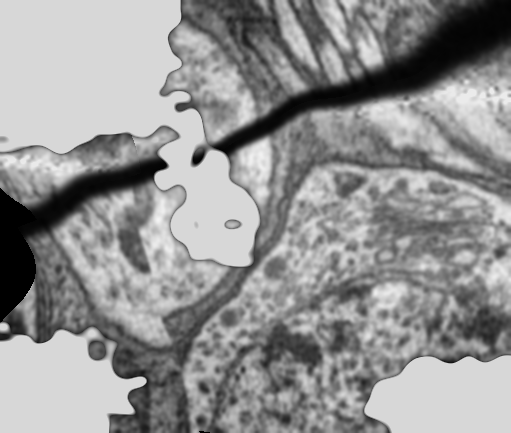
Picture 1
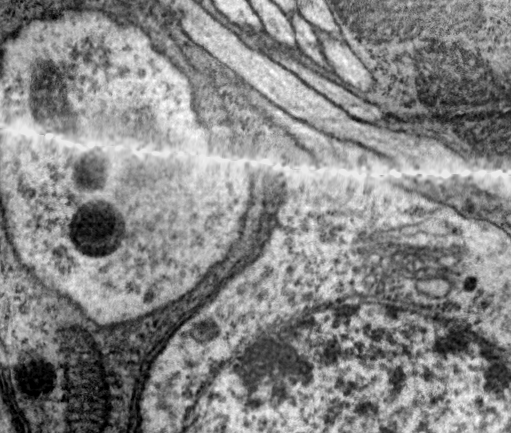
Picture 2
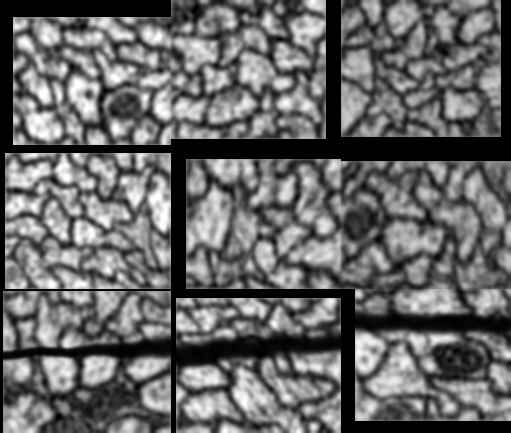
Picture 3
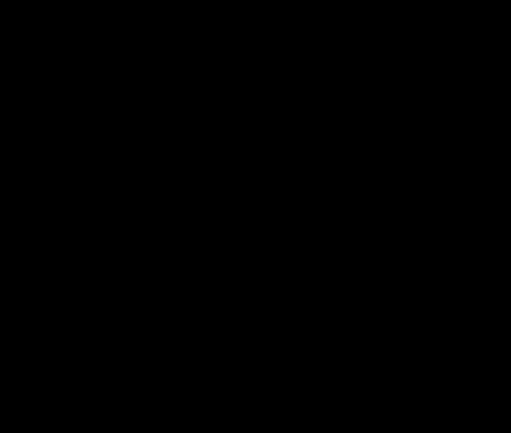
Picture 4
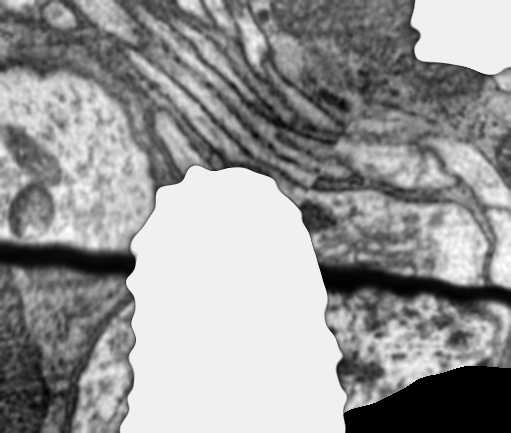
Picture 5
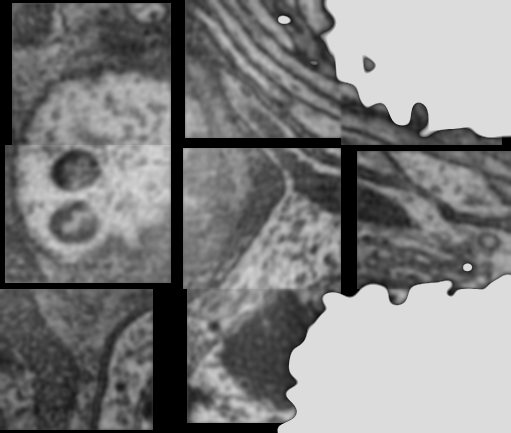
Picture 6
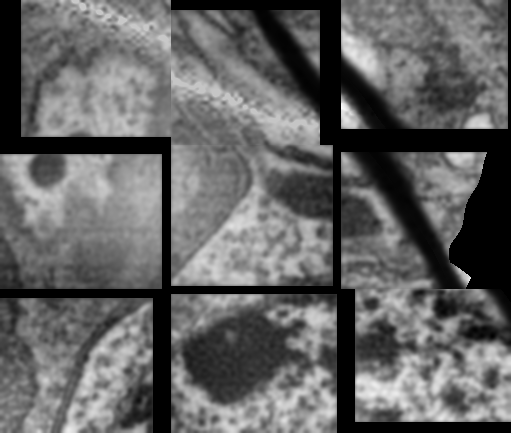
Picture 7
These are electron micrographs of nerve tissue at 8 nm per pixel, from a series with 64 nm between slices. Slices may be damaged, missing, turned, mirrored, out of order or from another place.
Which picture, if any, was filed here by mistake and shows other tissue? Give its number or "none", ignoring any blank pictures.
3

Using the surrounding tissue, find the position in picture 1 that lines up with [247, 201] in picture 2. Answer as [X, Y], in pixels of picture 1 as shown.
[265, 177]

